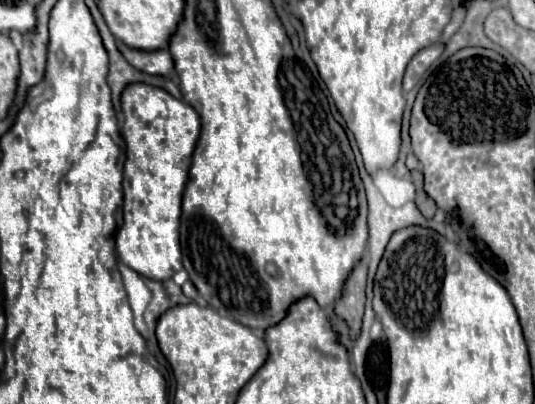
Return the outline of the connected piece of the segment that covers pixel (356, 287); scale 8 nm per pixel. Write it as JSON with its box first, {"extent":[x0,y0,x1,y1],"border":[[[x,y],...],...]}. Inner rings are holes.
{"extent":[335,258,367,338],"border":[[[365,258],[355,264],[347,282],[343,286],[341,298],[335,302],[335,312],[347,320],[351,328],[351,338],[357,338],[361,332],[363,304],[365,304],[365,280],[367,280],[367,262]]]}

